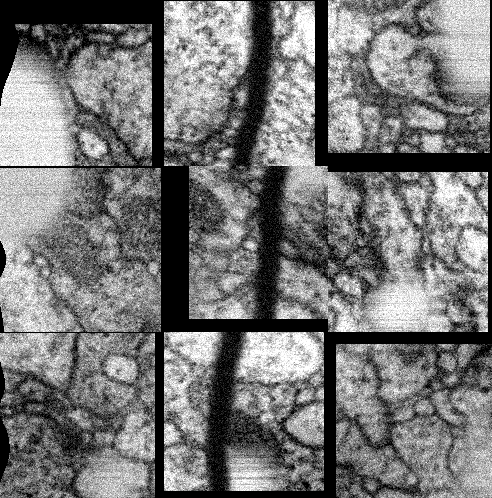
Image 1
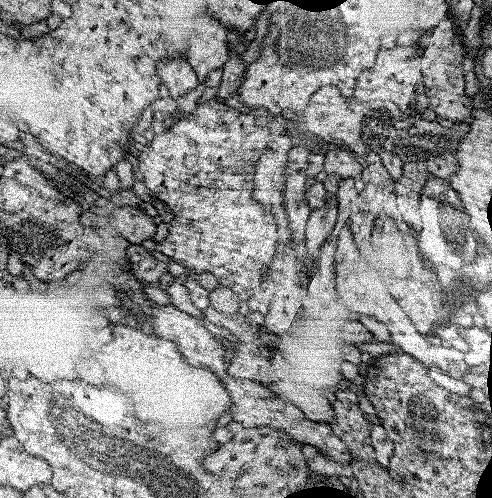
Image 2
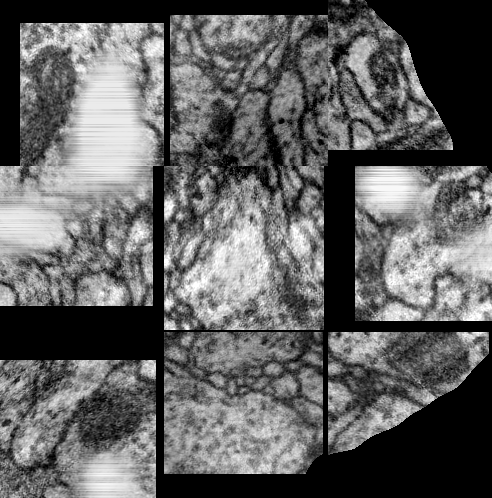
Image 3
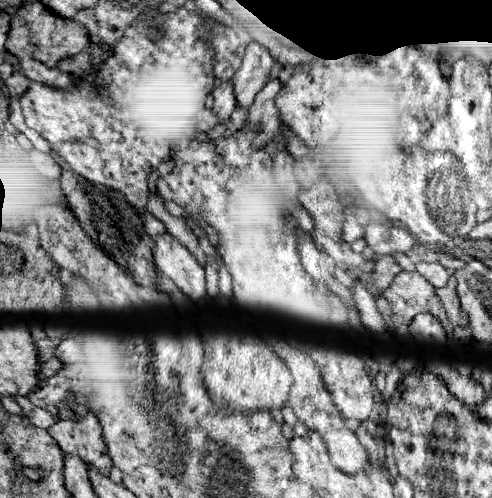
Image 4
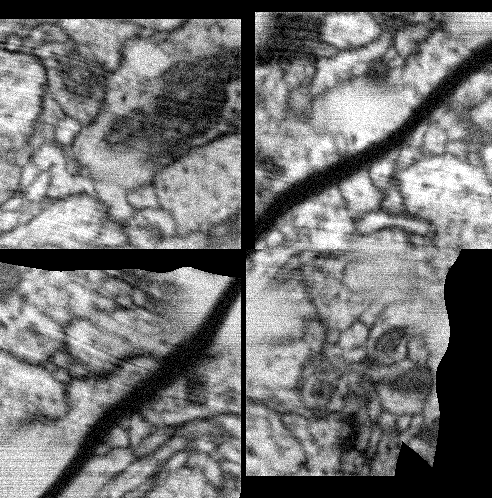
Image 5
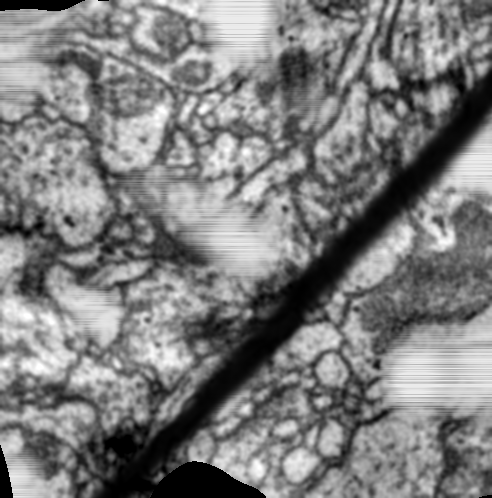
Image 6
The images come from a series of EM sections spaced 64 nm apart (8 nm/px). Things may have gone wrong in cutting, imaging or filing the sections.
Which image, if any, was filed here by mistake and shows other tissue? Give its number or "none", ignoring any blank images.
none

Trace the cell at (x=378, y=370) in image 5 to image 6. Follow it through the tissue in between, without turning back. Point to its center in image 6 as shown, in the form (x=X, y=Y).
(x=161, y=30)

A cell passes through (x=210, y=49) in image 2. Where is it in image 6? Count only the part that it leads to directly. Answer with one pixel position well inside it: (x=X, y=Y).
(x=66, y=286)

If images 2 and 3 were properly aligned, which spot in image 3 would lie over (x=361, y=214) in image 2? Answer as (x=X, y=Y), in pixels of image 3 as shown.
(x=313, y=140)

